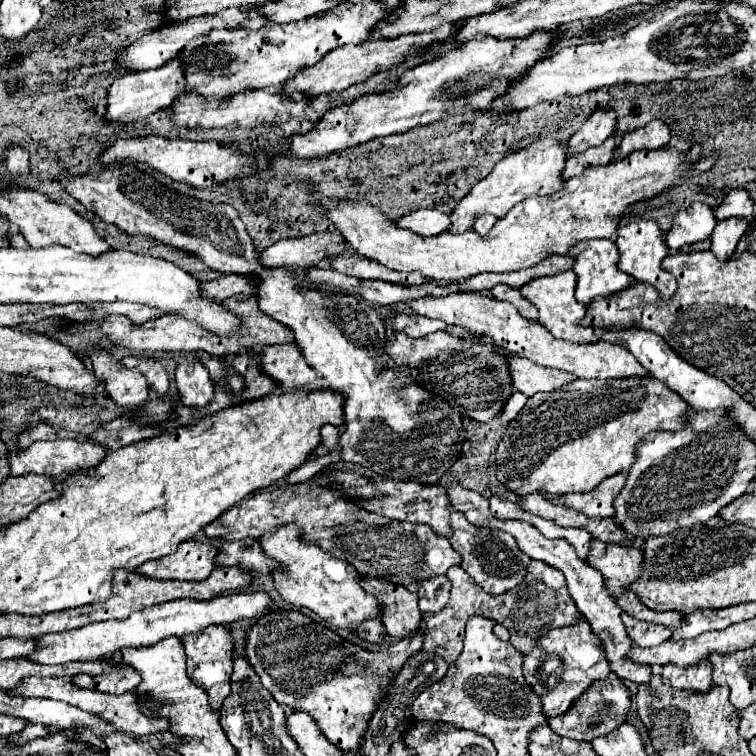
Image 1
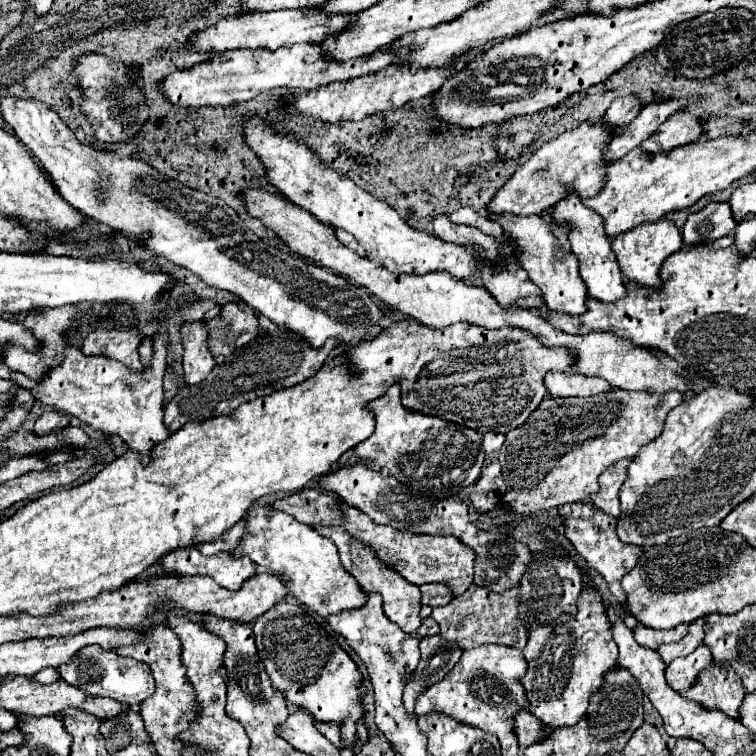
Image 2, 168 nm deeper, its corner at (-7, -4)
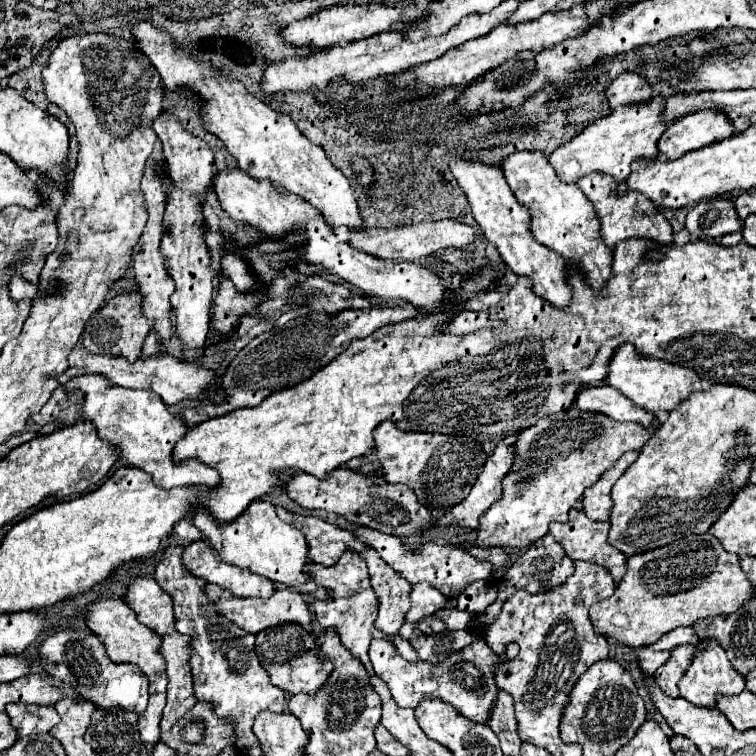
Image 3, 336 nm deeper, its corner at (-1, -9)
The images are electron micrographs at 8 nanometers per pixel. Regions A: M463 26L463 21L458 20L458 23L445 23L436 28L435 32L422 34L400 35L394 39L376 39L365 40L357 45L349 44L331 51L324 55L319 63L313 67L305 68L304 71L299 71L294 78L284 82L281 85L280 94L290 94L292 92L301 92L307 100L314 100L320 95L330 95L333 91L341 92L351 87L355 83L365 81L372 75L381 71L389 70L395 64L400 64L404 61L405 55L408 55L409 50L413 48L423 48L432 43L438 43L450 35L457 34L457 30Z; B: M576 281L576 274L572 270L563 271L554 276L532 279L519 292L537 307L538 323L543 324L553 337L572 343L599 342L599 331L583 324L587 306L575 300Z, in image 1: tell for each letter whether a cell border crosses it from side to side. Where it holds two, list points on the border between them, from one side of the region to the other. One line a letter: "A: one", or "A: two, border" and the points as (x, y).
A: one
B: one

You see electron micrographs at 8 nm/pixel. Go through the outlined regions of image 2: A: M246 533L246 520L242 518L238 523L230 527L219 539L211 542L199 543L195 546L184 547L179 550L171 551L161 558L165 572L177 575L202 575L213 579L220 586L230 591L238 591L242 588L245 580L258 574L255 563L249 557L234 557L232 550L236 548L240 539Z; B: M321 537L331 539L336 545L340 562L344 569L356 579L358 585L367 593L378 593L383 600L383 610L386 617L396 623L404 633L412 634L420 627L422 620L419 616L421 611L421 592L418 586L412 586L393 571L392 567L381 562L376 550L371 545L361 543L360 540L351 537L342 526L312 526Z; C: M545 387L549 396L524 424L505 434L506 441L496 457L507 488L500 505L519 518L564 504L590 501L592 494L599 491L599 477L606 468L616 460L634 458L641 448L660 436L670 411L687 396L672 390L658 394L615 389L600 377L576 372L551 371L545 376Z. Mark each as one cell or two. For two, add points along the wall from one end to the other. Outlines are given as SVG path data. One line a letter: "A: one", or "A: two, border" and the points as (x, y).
A: two, border (194, 546), (206, 555), (214, 554), (220, 550), (230, 552)
B: one
C: two, border (613, 389), (591, 396), (548, 396)

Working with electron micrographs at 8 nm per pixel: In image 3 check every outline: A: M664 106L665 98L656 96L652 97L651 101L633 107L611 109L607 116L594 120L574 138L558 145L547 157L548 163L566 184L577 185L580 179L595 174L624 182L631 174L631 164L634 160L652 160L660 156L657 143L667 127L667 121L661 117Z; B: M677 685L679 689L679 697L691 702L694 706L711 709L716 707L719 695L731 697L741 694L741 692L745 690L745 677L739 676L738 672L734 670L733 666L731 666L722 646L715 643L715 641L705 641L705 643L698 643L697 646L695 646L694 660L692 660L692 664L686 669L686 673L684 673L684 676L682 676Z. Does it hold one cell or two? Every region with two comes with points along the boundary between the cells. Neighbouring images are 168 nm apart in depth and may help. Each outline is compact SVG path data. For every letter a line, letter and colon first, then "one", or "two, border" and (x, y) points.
A: one
B: one

